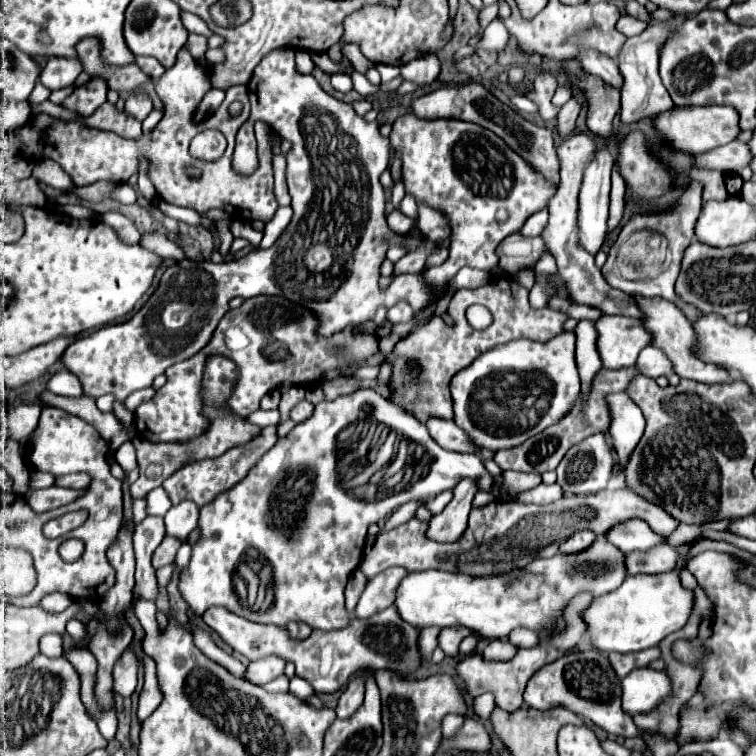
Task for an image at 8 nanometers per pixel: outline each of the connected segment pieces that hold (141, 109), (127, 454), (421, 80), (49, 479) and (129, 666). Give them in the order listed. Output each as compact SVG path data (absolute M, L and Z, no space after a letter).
M138 92L138 94L132 94L128 100L126 100L126 106L124 110L128 112L128 116L144 122L146 116L152 112L152 100L144 94L144 92Z
M132 442L122 444L122 446L116 450L114 460L116 460L116 462L122 466L122 470L128 474L128 472L130 472L130 470L136 466L136 452L134 452Z
M434 54L416 58L402 66L402 78L418 84L430 84L438 78L438 74L440 74L440 60Z
M34 472L30 476L30 488L32 490L38 490L38 488L48 488L56 482L56 476L48 474L48 472Z
M130 646L124 652L122 660L118 660L114 666L114 692L128 698L136 688L136 678L138 678L138 654Z

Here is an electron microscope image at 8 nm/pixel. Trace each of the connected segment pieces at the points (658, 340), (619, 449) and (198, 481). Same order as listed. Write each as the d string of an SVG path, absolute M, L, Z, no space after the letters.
M634 296L634 298L640 304L642 312L646 314L646 318L642 322L652 332L652 346L658 346L666 352L666 356L674 364L674 372L680 378L690 378L690 380L696 380L702 384L732 382L732 378L728 376L728 372L724 372L724 368L716 368L716 364L704 364L704 360L700 360L700 356L696 356L696 352L692 352L692 338L696 340L696 336L692 336L692 324L672 302L662 300L662 298L642 298L642 296Z
M626 392L608 396L608 404L612 410L612 424L608 434L612 436L612 444L620 462L618 478L624 478L624 464L628 464L628 456L632 454L632 448L636 448L636 442L640 442L646 428L646 420L640 408L628 398Z
M266 426L260 430L260 434L256 438L252 438L248 444L240 444L234 446L230 450L226 450L222 456L218 458L204 458L204 460L192 460L188 464L184 464L182 468L178 468L172 476L168 476L164 480L164 488L172 500L172 504L182 502L184 498L192 498L198 506L210 504L220 492L226 492L228 488L234 488L234 484L238 484L240 480L244 480L244 476L258 464L260 456L264 456L278 440L276 434L276 426Z

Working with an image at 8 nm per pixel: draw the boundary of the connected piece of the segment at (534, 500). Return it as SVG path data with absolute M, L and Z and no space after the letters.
M540 484L532 490L526 490L518 496L518 502L526 502L526 504L550 504L550 502L556 502L564 496L562 488L558 484L552 484L552 486L546 486L546 484Z

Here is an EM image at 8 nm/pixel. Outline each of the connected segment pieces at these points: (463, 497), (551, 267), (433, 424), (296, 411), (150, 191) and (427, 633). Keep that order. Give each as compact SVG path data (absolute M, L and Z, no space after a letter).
M462 480L460 484L456 484L452 502L440 514L432 516L432 520L428 522L428 530L426 530L428 540L440 544L452 544L460 540L468 524L468 514L472 508L470 502L476 492L478 488L472 480Z
M546 250L544 256L540 256L540 260L532 266L532 270L534 270L536 274L550 274L550 276L554 276L554 274L558 272L556 260L554 260L554 256L552 256L548 250Z
M430 418L428 420L428 432L430 436L444 448L444 450L452 450L452 452L468 452L468 454L478 454L484 460L492 460L494 452L486 450L486 448L476 448L476 444L472 444L472 438L464 432L460 432L460 428L456 428L456 424L452 420L440 420L440 418Z
M302 400L300 404L296 404L296 406L292 408L290 418L292 418L296 424L300 424L300 422L308 420L308 416L312 416L312 412L314 412L314 406L312 406L312 404L308 404L306 400Z
M140 160L140 166L138 166L138 192L140 192L142 196L146 196L148 200L154 200L154 198L156 198L156 190L154 190L154 186L152 186L150 178L148 178L146 168L148 168L146 160Z
M422 628L420 630L418 647L424 660L429 659L438 646L438 634L440 634L440 628Z

